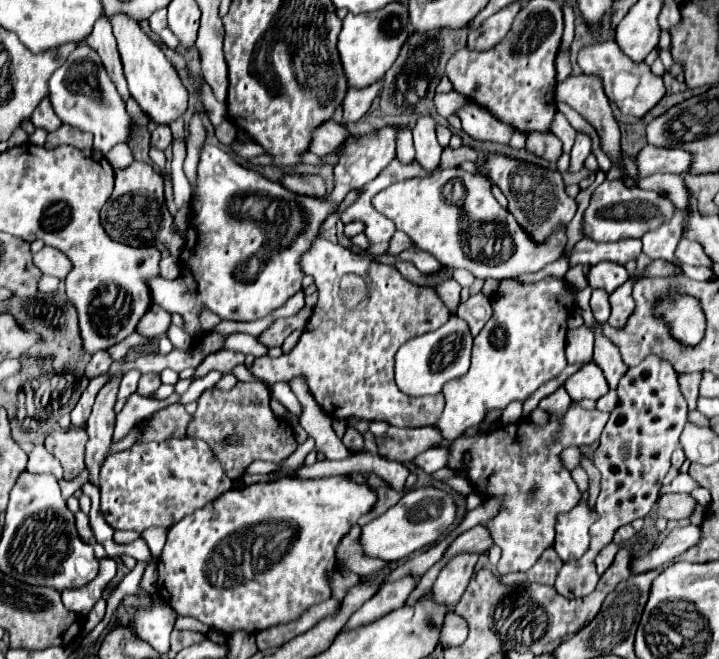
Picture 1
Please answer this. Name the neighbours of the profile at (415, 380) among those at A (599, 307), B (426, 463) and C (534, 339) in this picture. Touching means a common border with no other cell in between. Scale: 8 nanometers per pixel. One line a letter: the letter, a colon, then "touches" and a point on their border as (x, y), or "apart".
A: apart
B: apart
C: touches (465, 372)

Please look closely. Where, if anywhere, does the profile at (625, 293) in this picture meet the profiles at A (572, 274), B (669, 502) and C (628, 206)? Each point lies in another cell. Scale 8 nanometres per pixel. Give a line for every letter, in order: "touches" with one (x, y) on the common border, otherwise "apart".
A: apart
B: apart
C: apart

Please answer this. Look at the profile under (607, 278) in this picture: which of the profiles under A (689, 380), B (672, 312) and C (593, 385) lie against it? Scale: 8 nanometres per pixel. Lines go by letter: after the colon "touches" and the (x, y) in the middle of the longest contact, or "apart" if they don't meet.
A: apart
B: apart
C: apart

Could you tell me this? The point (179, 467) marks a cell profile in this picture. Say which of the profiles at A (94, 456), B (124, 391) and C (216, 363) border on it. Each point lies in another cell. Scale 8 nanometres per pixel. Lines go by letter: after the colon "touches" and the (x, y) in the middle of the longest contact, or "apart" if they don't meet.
A: touches (99, 469)
B: apart
C: apart

